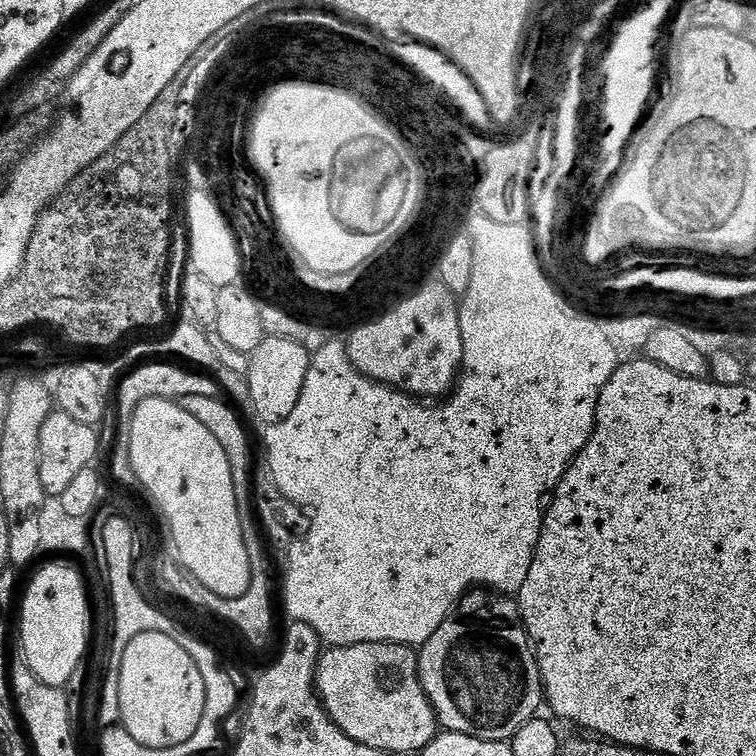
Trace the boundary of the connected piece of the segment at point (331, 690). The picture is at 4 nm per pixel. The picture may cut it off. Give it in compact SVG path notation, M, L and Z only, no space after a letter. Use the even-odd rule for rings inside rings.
M355 644L341 648L329 647L316 665L316 693L328 711L328 717L354 742L396 752L423 753L438 731L436 711L420 685L418 656L407 644Z

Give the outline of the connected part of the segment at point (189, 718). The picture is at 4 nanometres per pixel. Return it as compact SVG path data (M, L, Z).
M156 632L140 633L123 646L124 652L119 653L119 719L130 738L147 748L159 749L182 746L182 742L194 738L206 710L206 685L194 658L174 638Z

